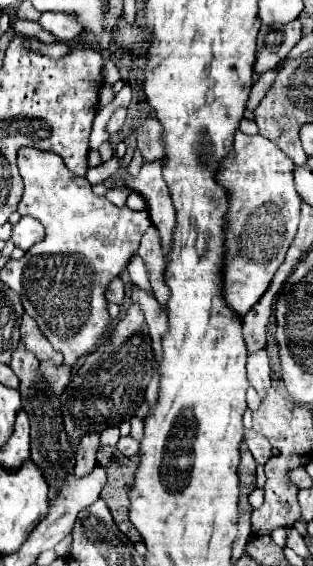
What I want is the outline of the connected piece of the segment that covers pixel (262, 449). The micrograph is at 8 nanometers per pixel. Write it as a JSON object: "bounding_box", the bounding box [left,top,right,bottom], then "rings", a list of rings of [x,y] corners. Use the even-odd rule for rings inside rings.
{"bounding_box":[243,429,273,465],"rings":[[[249,429],[249,431],[245,431],[243,441],[247,443],[251,455],[255,457],[255,461],[257,461],[259,465],[265,465],[267,459],[273,455],[273,453],[271,453],[271,443],[269,443],[269,439],[267,439],[265,435],[261,435],[261,433],[255,433],[255,431]]]}

